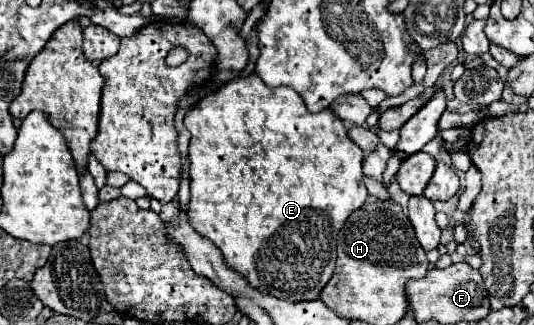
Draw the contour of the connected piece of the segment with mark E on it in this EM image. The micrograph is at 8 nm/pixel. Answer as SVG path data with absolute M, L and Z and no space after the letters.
M256 72L250 76L236 76L222 84L218 90L210 92L194 108L190 108L184 116L184 126L192 134L190 140L190 204L188 204L188 218L192 220L192 228L212 240L216 248L224 254L224 260L230 268L238 270L254 288L260 288L266 294L278 296L278 298L288 298L292 302L300 300L316 300L320 290L326 286L334 272L336 264L336 234L340 226L346 222L346 218L358 210L368 192L366 186L362 186L362 152L360 148L348 138L348 132L342 124L342 120L334 114L332 108L324 108L318 114L312 114L306 110L304 100L292 90L292 88L268 88Z

